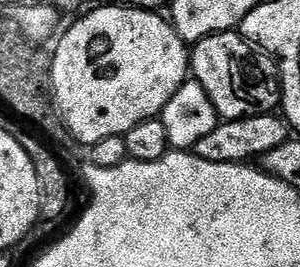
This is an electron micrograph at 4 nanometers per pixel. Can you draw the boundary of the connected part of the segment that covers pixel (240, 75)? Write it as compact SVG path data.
M242 33L214 34L194 43L189 50L189 70L194 81L209 92L209 100L213 100L220 119L232 122L280 109L283 87L279 67L267 51L256 48Z

